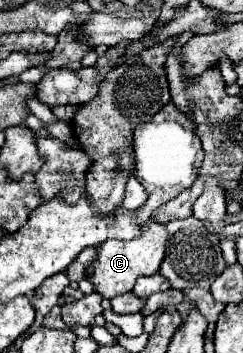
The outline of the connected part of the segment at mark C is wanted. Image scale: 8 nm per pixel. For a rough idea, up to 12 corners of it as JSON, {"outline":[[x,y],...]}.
{"outline":[[168,230],[98,248],[90,282],[104,298],[158,272]]}

